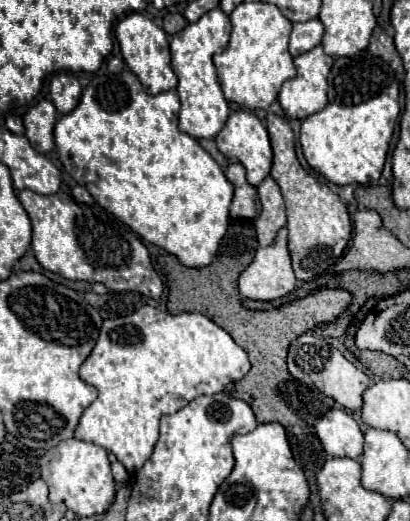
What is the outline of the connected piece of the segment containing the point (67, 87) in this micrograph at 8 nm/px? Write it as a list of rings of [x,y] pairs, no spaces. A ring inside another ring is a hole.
[[[57,73],[51,79],[49,91],[59,113],[69,113],[71,109],[75,109],[81,97],[81,85],[71,73]]]

